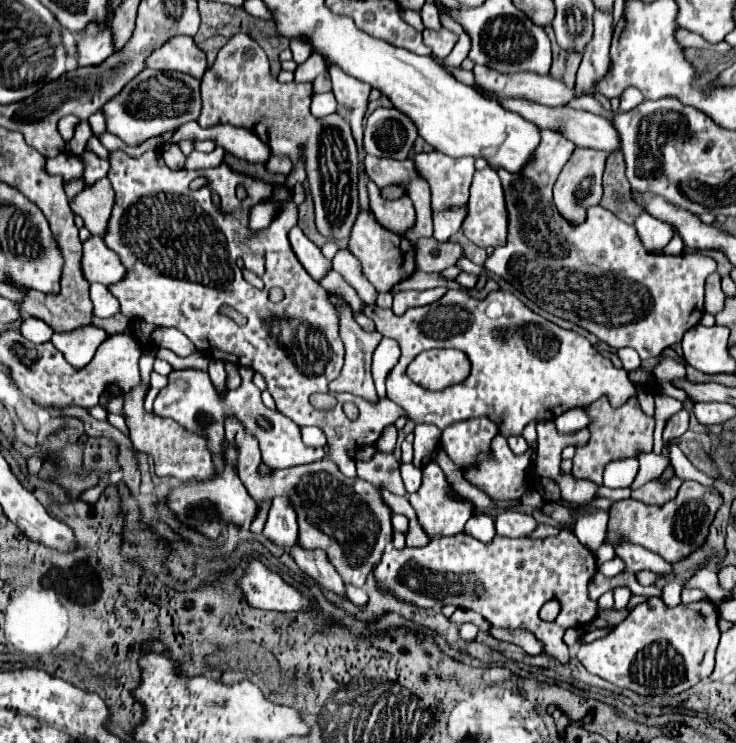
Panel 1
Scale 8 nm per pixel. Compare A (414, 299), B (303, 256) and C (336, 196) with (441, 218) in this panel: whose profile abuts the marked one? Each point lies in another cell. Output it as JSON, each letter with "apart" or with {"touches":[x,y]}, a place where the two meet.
{"A":"apart","B":"apart","C":"apart"}

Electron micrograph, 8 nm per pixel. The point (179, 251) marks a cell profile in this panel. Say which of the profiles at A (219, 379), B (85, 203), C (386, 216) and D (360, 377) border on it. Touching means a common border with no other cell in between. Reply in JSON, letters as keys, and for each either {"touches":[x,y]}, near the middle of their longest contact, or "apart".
{"A":{"touches":[217,360]},"B":{"touches":[112,206]},"C":"apart","D":{"touches":[344,349]}}

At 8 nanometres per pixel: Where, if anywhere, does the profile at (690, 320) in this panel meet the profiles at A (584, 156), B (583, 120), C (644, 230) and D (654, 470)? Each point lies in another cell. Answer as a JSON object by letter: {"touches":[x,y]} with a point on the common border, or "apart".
{"A":{"touches":[555,203]},"B":{"touches":[560,134]},"C":{"touches":[640,240]},"D":"apart"}

